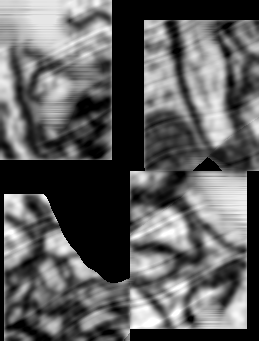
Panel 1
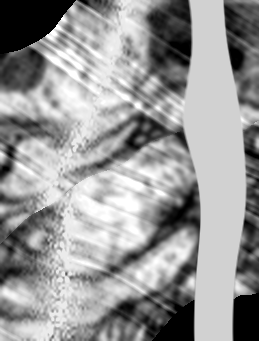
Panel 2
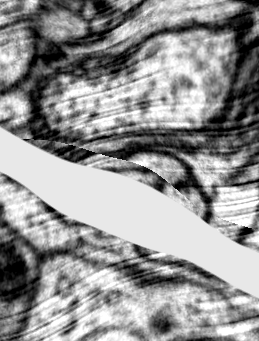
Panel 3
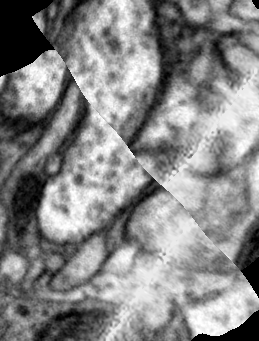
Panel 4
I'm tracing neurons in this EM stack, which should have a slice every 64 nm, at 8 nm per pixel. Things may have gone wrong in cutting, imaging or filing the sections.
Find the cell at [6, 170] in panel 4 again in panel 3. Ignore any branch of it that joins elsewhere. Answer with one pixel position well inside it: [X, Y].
[67, 25]

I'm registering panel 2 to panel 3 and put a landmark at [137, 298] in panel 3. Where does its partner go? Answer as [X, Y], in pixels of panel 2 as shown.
[55, 86]

